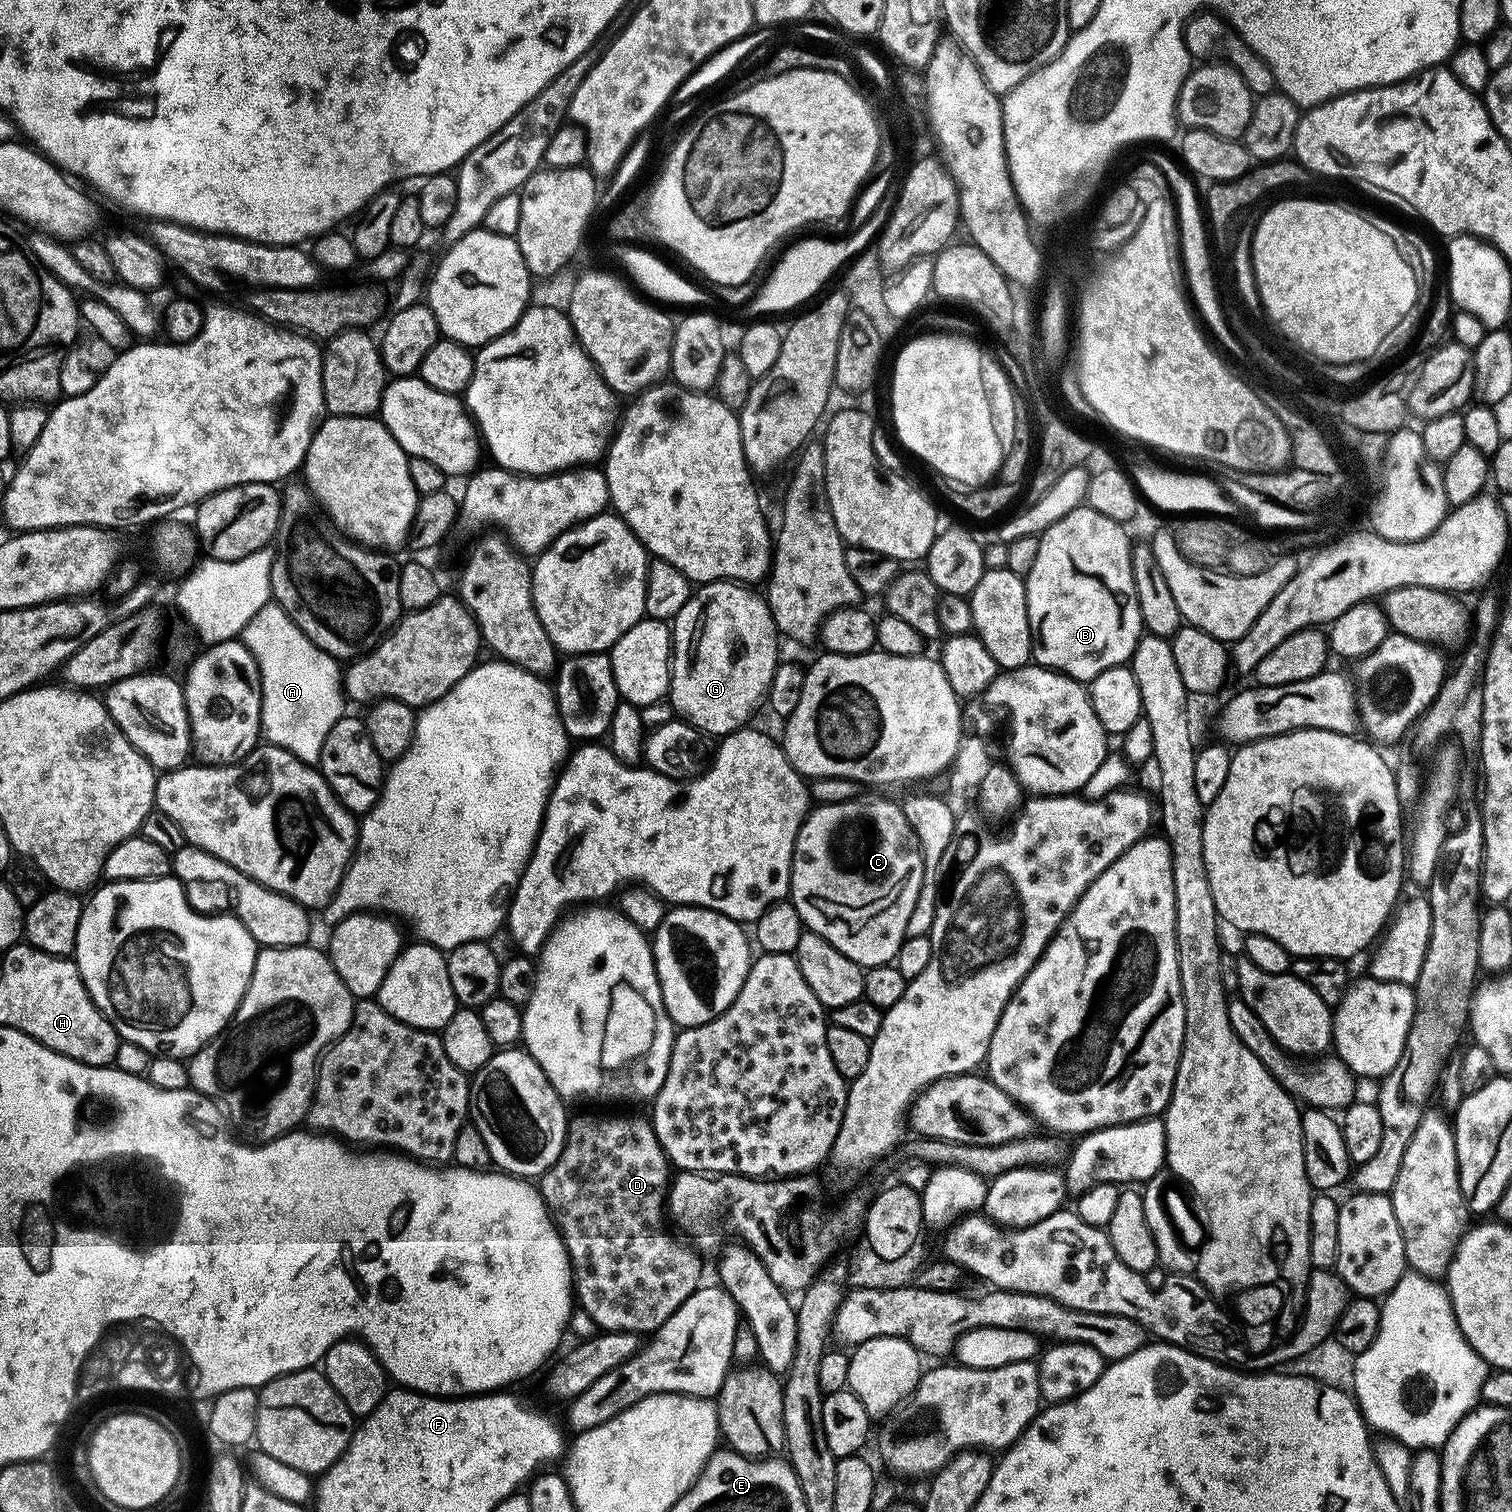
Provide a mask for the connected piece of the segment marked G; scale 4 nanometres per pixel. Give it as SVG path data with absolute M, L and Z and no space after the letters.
M714 580L710 584L705 584L693 595L692 599L686 602L686 606L682 606L682 610L671 621L670 628L672 634L672 659L670 661L670 703L674 709L675 715L679 719L689 723L693 728L700 731L701 734L708 732L715 738L723 738L729 732L737 732L740 728L745 727L749 723L752 715L761 704L765 703L768 695L768 687L774 678L774 670L776 669L777 649L778 649L778 633L776 623L772 617L771 610L768 609L768 601L763 595L760 596L756 592L751 592L751 587L745 586L743 583L734 580Z

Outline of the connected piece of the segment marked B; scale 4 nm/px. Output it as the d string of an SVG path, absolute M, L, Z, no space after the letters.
M1081 506L1074 509L1070 514L1066 514L1066 518L1062 518L1058 522L1054 522L1054 526L1050 526L1040 536L1040 545L1038 546L1038 558L1034 558L1034 566L1028 571L1026 577L1026 602L1028 603L1028 621L1030 622L1030 630L1034 633L1032 646L1032 660L1039 667L1051 668L1054 672L1063 672L1065 676L1071 676L1073 680L1081 682L1090 682L1098 674L1102 674L1102 670L1110 670L1111 668L1119 668L1127 665L1131 661L1136 644L1142 635L1142 625L1140 623L1140 607L1138 606L1138 598L1134 590L1134 574L1132 573L1132 546L1133 541L1128 540L1128 536L1124 533L1125 525L1118 520L1106 518L1106 514L1098 514L1098 510L1087 506Z

